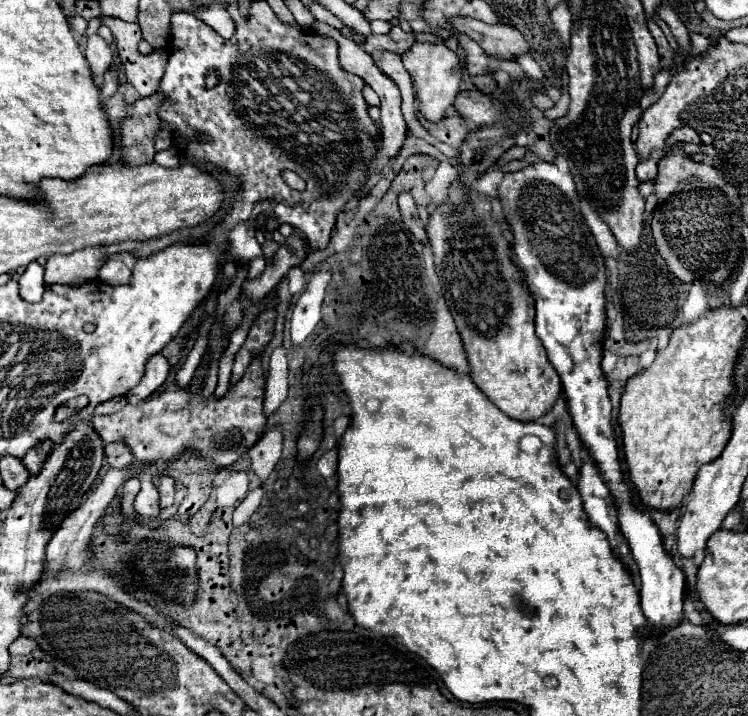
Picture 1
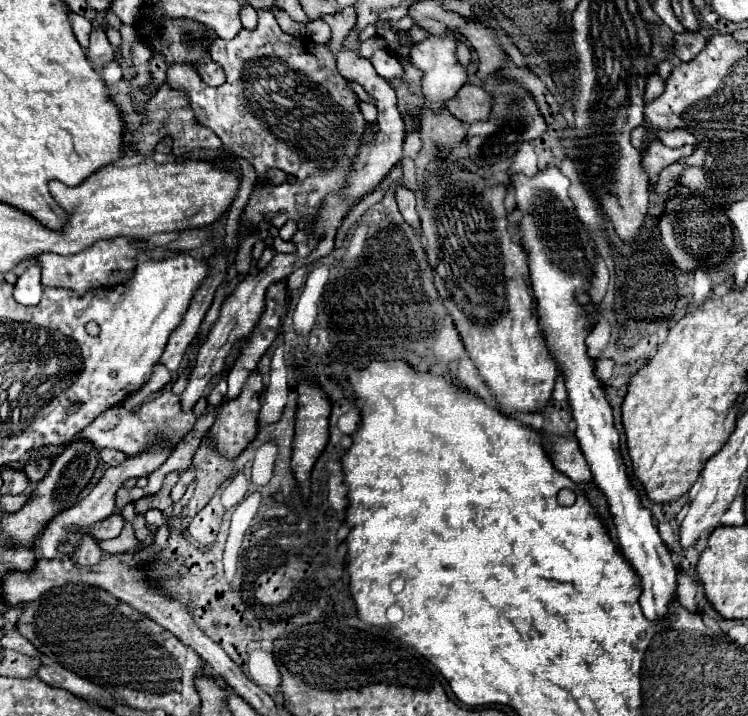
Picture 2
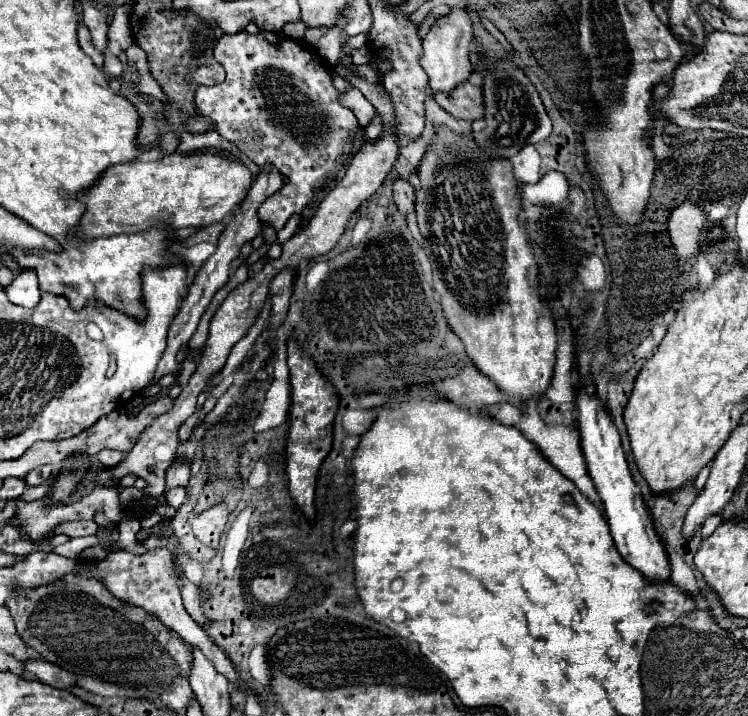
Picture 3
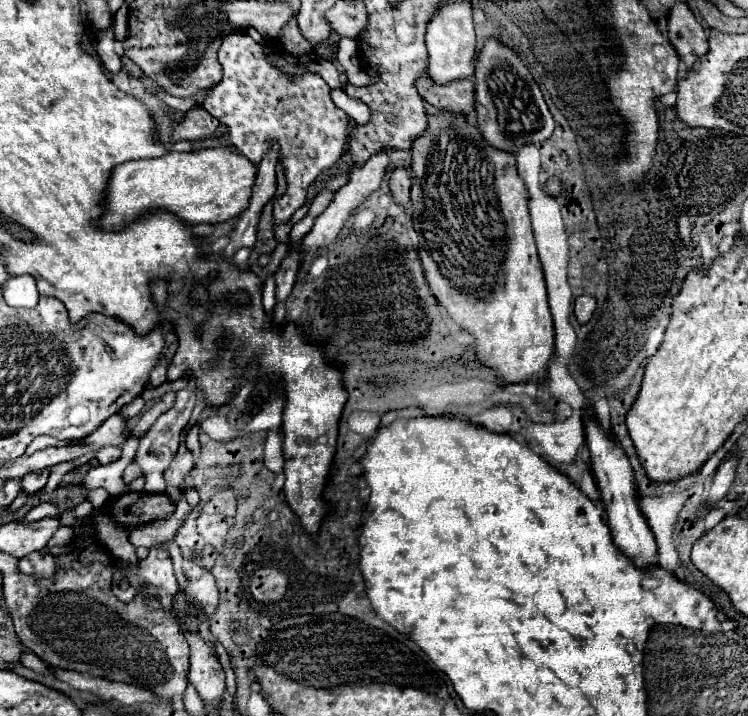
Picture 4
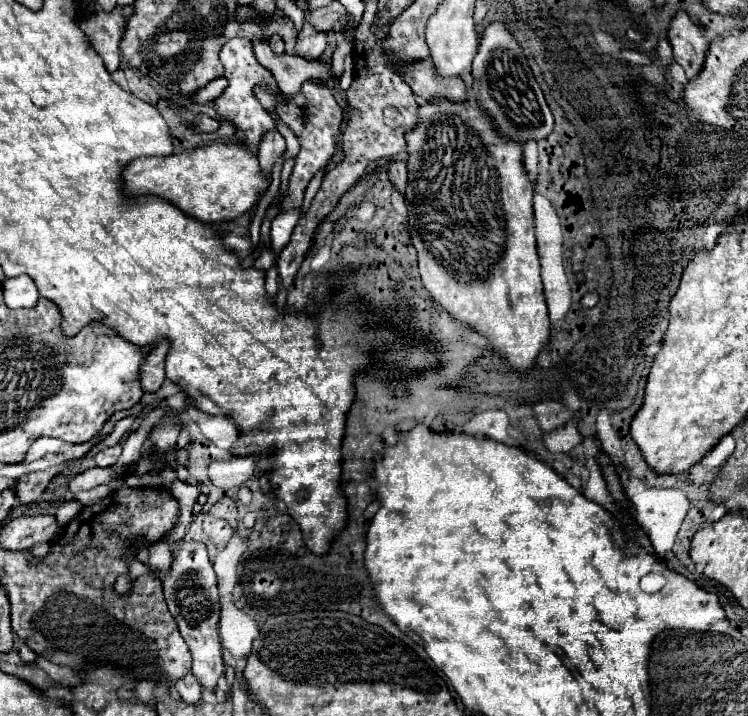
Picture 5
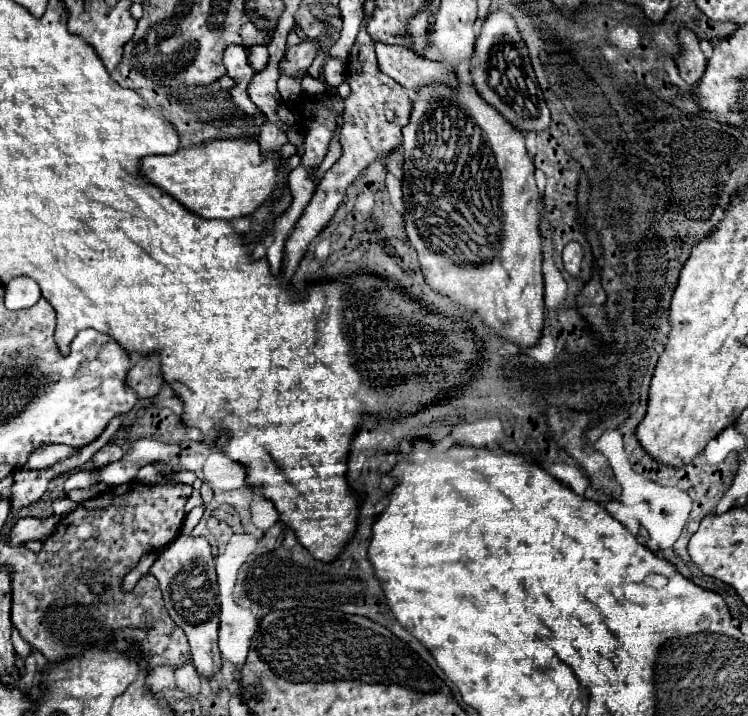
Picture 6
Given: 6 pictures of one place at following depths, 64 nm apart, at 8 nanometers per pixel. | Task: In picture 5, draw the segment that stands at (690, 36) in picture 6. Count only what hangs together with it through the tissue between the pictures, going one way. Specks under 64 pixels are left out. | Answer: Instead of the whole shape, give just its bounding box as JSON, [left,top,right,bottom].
[668,10,706,78]

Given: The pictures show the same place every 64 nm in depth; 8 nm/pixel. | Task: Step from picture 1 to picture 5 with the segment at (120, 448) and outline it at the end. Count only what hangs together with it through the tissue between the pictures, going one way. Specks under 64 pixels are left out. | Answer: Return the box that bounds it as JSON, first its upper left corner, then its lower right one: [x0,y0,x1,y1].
[96,448,120,466]

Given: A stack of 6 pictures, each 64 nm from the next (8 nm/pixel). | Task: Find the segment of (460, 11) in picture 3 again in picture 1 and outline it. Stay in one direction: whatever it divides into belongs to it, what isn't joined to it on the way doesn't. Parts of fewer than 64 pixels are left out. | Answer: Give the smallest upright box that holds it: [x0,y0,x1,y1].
[402,42,462,122]

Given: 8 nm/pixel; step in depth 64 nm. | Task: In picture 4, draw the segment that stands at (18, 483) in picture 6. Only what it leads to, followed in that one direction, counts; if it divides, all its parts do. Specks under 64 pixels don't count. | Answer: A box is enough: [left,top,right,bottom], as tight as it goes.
[22,470,50,494]

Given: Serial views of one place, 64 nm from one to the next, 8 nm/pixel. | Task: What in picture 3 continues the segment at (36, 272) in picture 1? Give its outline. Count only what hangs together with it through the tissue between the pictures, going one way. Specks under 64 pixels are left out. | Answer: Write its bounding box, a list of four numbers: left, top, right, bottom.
[6,270,40,308]

